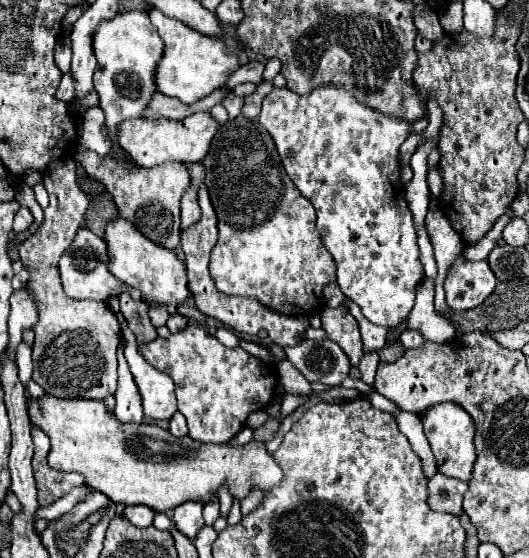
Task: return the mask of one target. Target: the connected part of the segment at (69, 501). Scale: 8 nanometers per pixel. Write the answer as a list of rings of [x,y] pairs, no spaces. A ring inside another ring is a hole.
[[[80,485],[80,487],[76,487],[74,491],[66,493],[62,499],[58,499],[54,505],[50,505],[50,507],[40,507],[40,511],[38,511],[36,517],[44,517],[44,519],[50,519],[50,521],[52,521],[52,519],[58,519],[58,517],[62,517],[64,513],[72,511],[72,507],[78,505],[86,495],[92,495],[92,489],[90,489],[88,485]]]

